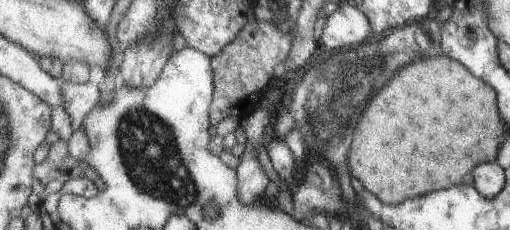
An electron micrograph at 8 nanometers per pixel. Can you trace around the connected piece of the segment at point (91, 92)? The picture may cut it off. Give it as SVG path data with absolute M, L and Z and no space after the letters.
M64 82L63 101L65 101L63 107L72 117L73 129L77 131L79 127L82 127L87 114L99 105L101 89L99 89L99 85L94 85L91 82L83 84Z

